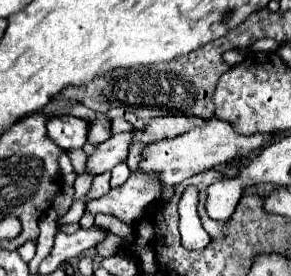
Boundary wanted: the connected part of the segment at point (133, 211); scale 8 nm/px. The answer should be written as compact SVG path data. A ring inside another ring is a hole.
M132 172L120 188L114 188L106 196L88 202L86 210L92 214L112 214L134 228L160 198L160 188L162 184L156 184L152 176Z

